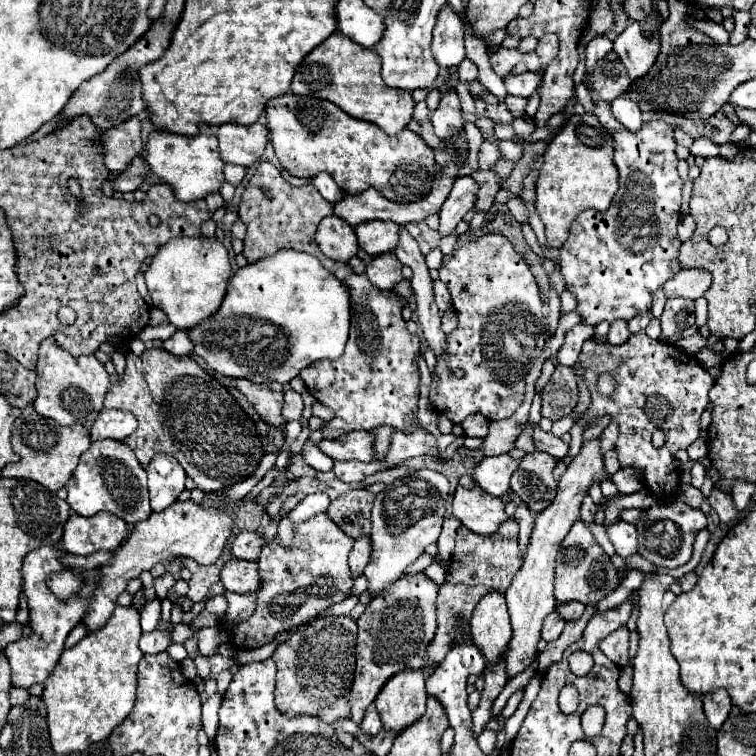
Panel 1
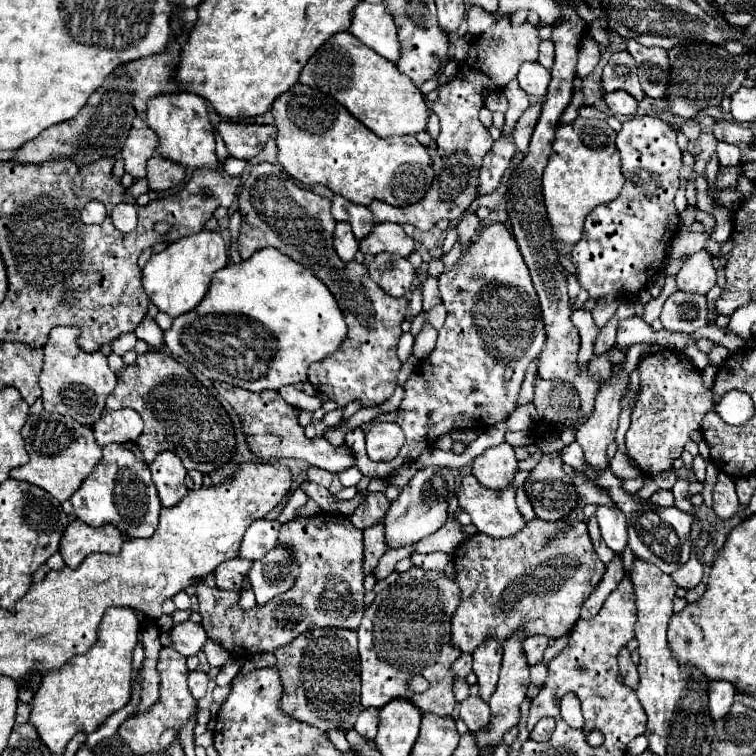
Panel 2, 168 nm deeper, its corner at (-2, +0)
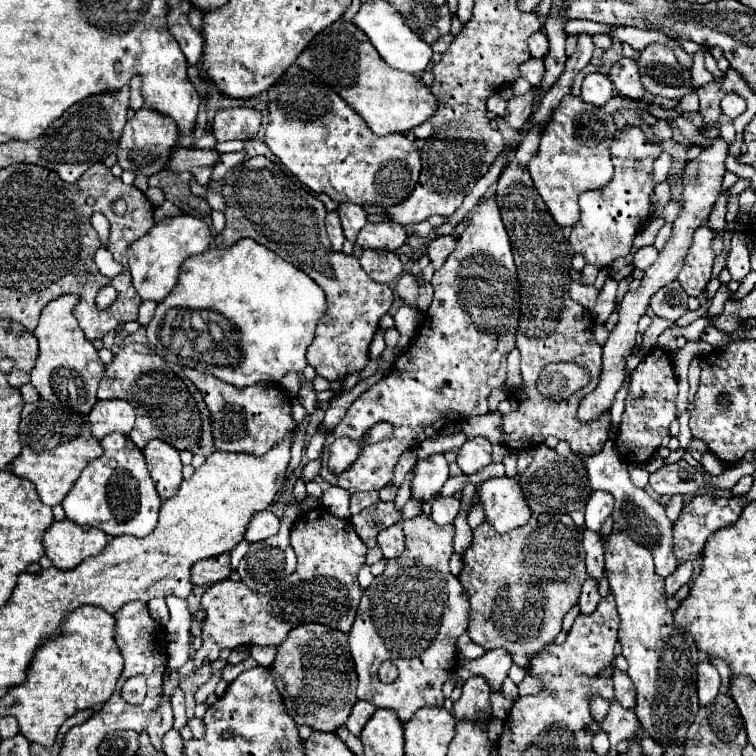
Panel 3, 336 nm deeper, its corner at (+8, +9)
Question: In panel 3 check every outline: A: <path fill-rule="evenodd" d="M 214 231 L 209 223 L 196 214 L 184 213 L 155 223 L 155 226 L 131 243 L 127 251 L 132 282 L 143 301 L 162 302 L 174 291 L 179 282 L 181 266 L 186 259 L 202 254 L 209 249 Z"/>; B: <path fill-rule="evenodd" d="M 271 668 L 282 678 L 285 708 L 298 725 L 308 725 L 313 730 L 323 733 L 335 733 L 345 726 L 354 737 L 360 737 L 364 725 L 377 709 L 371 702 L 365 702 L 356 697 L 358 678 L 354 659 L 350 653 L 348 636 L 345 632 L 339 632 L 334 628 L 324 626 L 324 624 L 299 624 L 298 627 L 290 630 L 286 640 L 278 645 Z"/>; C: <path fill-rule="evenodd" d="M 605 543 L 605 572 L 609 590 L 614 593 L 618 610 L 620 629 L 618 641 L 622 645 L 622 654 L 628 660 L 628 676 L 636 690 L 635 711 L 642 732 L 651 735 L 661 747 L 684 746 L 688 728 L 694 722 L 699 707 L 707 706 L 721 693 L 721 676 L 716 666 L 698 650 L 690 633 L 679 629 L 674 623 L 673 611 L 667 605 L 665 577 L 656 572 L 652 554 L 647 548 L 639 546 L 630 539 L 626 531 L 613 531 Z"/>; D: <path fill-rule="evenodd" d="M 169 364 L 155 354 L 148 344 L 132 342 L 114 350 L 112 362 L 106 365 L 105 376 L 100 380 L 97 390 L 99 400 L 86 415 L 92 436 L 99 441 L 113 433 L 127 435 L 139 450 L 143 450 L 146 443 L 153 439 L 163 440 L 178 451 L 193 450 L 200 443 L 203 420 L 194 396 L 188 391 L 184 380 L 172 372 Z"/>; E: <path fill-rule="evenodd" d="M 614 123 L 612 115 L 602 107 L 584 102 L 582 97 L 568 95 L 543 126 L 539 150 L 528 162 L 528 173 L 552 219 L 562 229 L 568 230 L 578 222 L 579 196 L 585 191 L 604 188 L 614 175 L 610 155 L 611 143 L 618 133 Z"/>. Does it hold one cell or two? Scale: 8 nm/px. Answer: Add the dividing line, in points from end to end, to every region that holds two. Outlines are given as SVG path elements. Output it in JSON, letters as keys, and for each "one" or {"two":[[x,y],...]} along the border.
{"A":"one","B":{"two":[[359,699],[351,707],[345,725]]},"C":{"two":[[702,657],[696,666],[696,692],[699,706]]},"D":{"two":[[99,400],[120,398],[125,399],[131,405],[134,410],[134,426],[128,435]]},"E":"one"}

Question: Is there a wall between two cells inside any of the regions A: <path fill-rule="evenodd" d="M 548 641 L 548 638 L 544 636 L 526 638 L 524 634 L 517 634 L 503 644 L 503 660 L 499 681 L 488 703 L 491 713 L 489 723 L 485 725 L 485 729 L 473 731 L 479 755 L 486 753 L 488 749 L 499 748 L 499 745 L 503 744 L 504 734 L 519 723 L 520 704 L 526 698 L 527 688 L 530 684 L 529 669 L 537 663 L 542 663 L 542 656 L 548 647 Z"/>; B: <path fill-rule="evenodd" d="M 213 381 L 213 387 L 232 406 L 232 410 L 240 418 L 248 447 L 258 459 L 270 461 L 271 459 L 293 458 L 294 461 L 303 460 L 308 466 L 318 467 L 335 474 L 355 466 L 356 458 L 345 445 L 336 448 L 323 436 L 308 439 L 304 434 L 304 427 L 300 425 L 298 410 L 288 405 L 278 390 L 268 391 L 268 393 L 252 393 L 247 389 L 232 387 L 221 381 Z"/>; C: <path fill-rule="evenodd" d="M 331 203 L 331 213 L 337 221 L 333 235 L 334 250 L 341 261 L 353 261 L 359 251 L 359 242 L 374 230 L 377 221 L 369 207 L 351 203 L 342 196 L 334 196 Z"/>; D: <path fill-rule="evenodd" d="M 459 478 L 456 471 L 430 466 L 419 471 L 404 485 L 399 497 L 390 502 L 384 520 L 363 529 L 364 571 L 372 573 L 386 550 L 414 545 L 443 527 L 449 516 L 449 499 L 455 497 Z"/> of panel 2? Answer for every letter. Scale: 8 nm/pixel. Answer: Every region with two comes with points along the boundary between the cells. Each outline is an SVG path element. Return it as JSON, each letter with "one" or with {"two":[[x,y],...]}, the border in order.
{"A":{"two":[[527,638],[521,644],[521,649],[524,660],[529,667]]},"B":"one","C":{"two":[[337,222],[347,222],[353,237],[358,242]]},"D":{"two":[[383,521],[385,541],[389,548]]}}

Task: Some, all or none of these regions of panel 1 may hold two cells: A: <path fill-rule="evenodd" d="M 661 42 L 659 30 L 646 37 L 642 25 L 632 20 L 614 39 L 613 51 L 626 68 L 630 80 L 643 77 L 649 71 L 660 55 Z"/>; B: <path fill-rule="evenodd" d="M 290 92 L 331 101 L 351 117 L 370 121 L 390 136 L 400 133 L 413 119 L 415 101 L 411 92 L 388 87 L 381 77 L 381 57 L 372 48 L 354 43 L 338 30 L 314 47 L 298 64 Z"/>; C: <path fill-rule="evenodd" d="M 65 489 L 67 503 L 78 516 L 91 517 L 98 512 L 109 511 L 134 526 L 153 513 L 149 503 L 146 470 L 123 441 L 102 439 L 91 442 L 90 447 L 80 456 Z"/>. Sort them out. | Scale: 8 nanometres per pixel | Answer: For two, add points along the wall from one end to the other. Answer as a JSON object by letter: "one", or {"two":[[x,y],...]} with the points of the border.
{"A":"one","B":"one","C":"one"}

